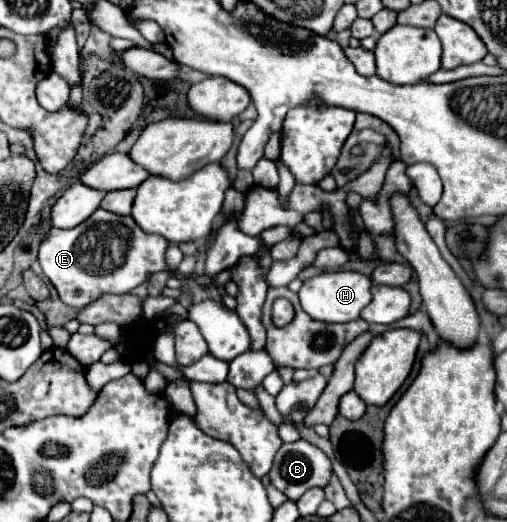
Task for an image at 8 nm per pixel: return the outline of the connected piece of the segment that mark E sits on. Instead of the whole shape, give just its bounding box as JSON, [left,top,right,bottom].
[39,208,181,308]

